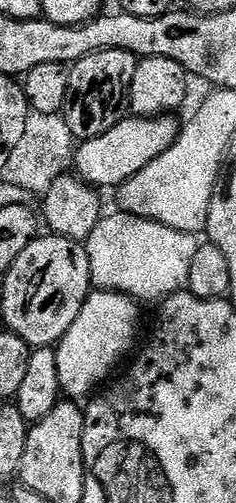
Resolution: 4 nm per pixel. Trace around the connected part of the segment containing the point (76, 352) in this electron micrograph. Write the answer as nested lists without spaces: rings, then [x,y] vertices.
[[[99,289],[87,297],[84,307],[80,307],[80,315],[76,315],[76,323],[68,327],[56,346],[56,371],[60,375],[58,387],[67,398],[89,398],[107,380],[105,377],[121,363],[122,356],[130,348],[135,348],[138,308],[140,305],[137,300],[112,290]]]

